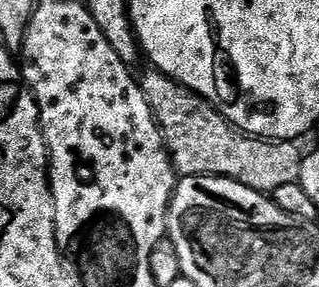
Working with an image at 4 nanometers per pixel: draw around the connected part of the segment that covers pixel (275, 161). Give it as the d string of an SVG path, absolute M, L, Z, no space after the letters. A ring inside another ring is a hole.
M149 69L145 76L140 76L139 82L157 118L178 176L219 175L262 193L271 193L279 189L279 185L300 180L303 151L297 148L296 142L258 139L237 130L202 95L196 95L162 71Z

